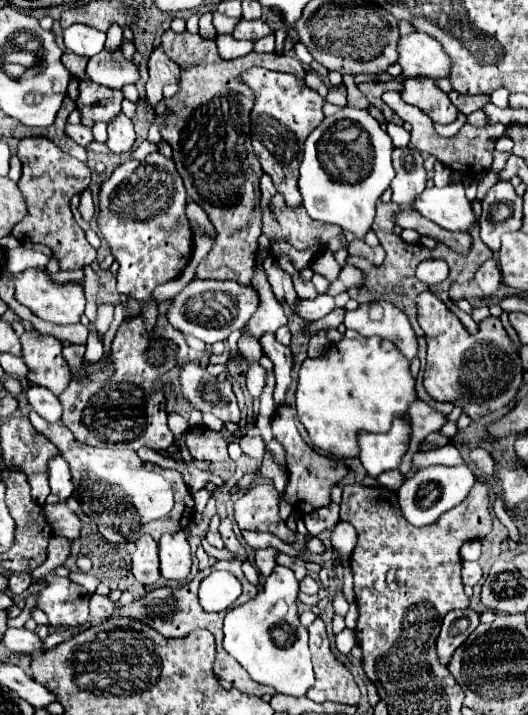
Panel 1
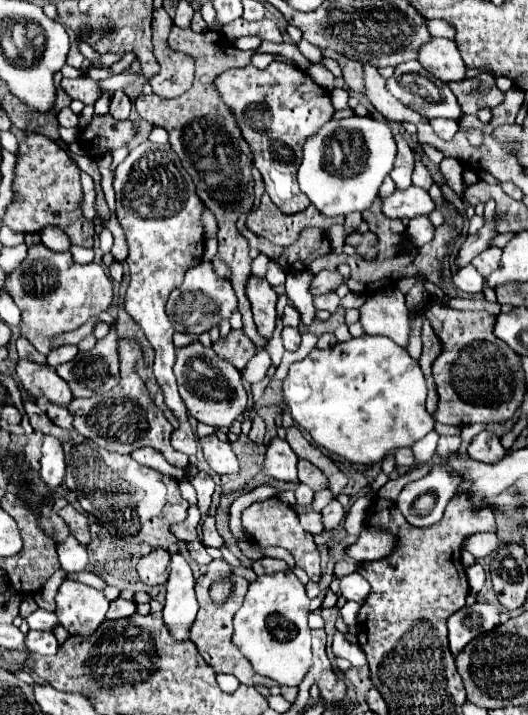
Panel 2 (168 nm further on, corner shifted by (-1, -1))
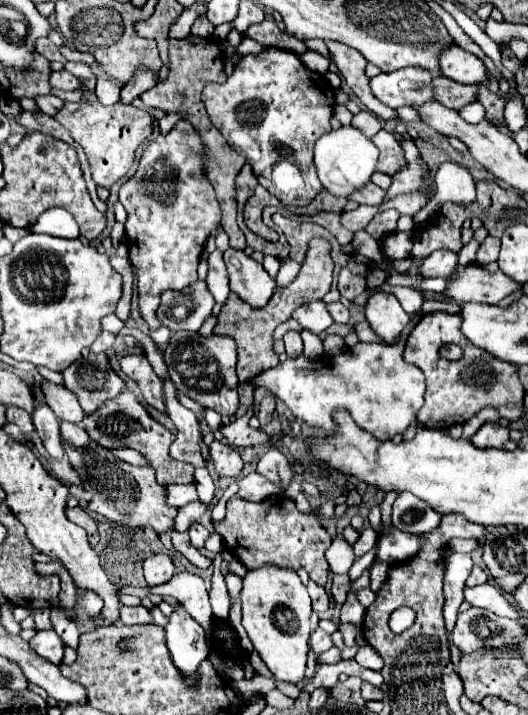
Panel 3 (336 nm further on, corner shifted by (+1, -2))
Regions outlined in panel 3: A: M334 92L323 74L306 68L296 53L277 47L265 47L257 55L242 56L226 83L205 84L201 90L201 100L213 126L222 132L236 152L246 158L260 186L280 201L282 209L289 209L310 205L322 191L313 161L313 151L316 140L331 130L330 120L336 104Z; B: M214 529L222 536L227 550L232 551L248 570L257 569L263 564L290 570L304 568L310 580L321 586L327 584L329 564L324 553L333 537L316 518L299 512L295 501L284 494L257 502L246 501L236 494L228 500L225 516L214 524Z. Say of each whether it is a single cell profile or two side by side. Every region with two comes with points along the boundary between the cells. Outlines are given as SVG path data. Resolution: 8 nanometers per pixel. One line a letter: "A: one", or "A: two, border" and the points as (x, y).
A: one
B: one

